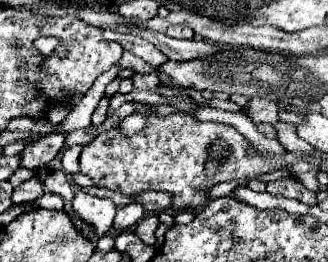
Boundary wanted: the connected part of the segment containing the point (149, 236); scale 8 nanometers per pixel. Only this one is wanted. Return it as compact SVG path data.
M145 215L137 225L135 225L135 233L147 243L147 245L155 245L155 229L159 225L157 215Z

